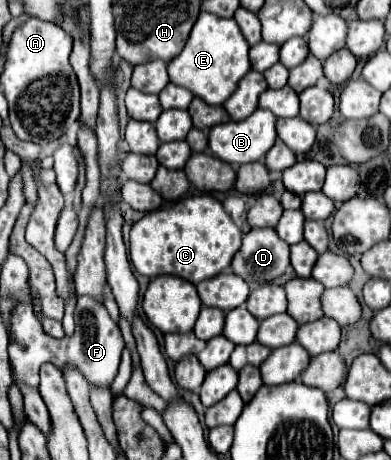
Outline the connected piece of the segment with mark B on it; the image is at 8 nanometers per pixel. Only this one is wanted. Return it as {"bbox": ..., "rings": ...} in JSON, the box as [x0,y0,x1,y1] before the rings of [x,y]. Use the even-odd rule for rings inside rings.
{"bbox":[209,109,277,163],"rings":[[[257,109],[251,117],[243,119],[243,121],[229,121],[229,123],[221,123],[215,125],[209,131],[209,149],[213,151],[213,155],[225,163],[255,163],[255,161],[263,161],[265,153],[273,147],[277,133],[275,133],[275,121],[277,117],[271,111],[263,111]]]}

